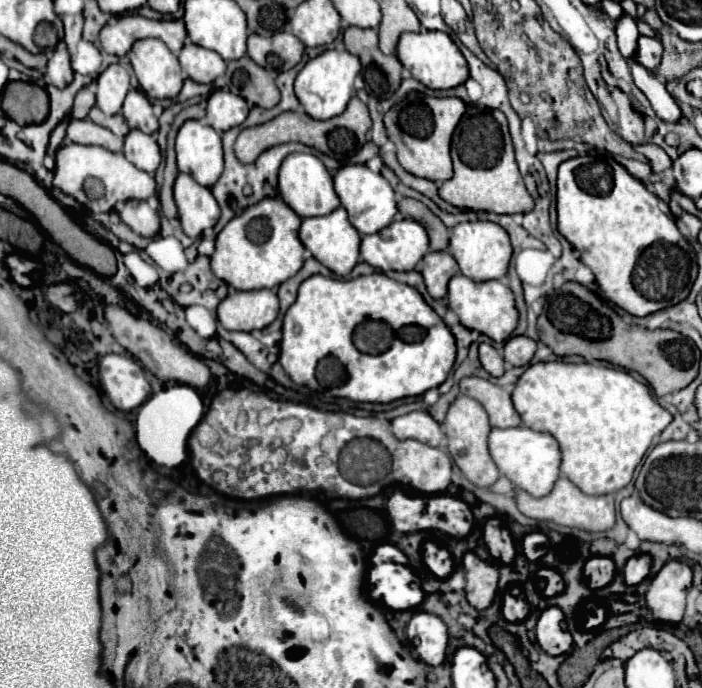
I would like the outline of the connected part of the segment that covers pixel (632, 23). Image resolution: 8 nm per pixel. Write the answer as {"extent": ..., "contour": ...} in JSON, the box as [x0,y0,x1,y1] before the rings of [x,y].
{"extent":[616,14,638,58],"contour":[[[622,14],[616,20],[616,36],[618,36],[618,48],[622,52],[622,56],[630,58],[630,52],[634,52],[634,44],[638,40],[638,28],[636,28],[636,20],[630,14]]]}

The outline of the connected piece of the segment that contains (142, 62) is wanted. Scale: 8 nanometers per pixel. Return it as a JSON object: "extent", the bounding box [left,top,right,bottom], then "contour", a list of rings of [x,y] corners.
{"extent":[128,40,190,98],"contour":[[[138,40],[128,58],[148,98],[176,98],[184,81],[190,79],[162,40]]]}

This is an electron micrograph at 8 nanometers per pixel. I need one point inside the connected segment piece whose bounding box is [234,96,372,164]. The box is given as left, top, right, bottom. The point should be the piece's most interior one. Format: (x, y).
(342, 136)

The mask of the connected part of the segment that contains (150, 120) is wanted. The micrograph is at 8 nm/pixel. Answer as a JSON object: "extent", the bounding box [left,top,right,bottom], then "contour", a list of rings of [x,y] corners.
{"extent":[124,88,158,134],"contour":[[[134,88],[128,92],[124,100],[124,118],[130,124],[130,128],[142,130],[146,134],[154,134],[158,130],[158,120],[152,112],[152,104],[142,92]]]}

